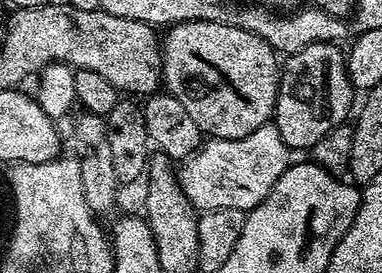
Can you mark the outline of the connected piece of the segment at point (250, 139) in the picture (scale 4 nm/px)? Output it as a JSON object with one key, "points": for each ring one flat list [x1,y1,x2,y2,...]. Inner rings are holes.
{"points":[[271,122,235,140,207,139,202,147,188,157,178,172,178,185,193,202,195,209,215,212,217,208,235,208,246,212,270,193,272,186,292,163,292,150]]}

